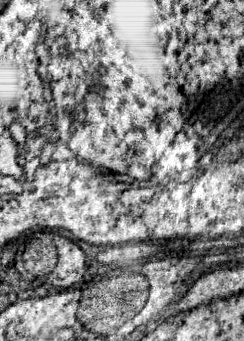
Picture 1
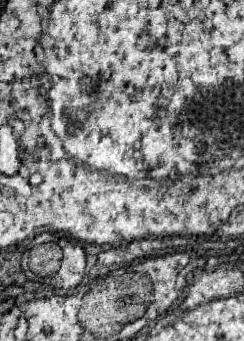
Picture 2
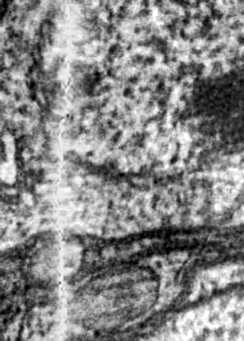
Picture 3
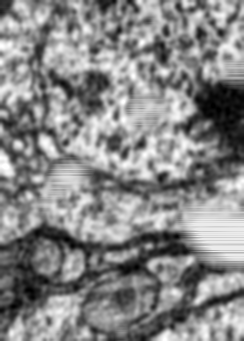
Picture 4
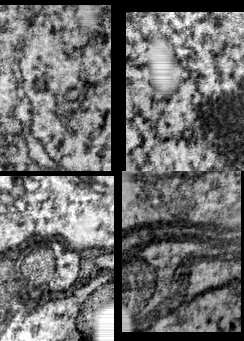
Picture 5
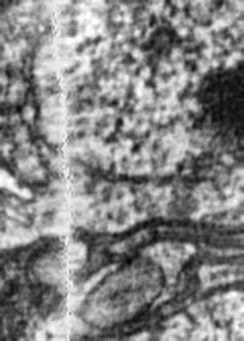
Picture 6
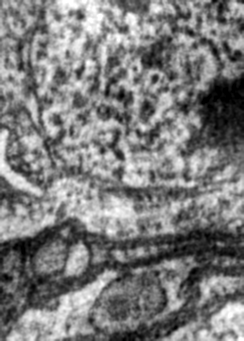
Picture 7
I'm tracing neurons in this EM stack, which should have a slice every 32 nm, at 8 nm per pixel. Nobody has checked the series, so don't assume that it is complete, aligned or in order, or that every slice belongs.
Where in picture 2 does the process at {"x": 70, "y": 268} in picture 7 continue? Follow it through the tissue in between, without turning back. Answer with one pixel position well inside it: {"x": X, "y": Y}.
{"x": 70, "y": 273}

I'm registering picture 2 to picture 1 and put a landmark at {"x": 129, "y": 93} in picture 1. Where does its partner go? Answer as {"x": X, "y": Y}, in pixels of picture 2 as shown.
{"x": 126, "y": 93}

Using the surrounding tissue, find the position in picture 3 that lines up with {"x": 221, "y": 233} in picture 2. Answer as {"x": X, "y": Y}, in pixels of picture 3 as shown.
{"x": 221, "y": 226}

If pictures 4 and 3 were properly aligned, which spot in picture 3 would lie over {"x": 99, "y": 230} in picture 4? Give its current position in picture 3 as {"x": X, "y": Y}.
{"x": 102, "y": 224}

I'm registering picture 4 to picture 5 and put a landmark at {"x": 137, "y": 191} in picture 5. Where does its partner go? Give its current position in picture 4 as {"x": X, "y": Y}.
{"x": 141, "y": 202}

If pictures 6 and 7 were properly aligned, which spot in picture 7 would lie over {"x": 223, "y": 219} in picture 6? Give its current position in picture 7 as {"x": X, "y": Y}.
{"x": 226, "y": 228}

